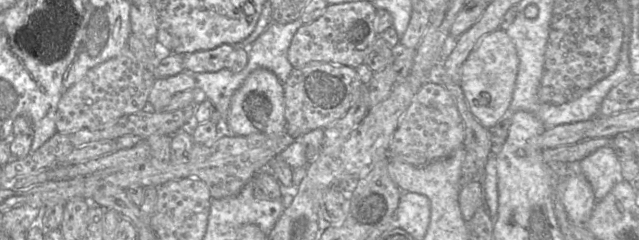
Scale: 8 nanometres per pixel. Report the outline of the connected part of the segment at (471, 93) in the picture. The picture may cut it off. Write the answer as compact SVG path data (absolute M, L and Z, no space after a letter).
M501 28L484 36L464 61L460 85L471 113L484 128L491 128L509 113L518 65L516 47Z

